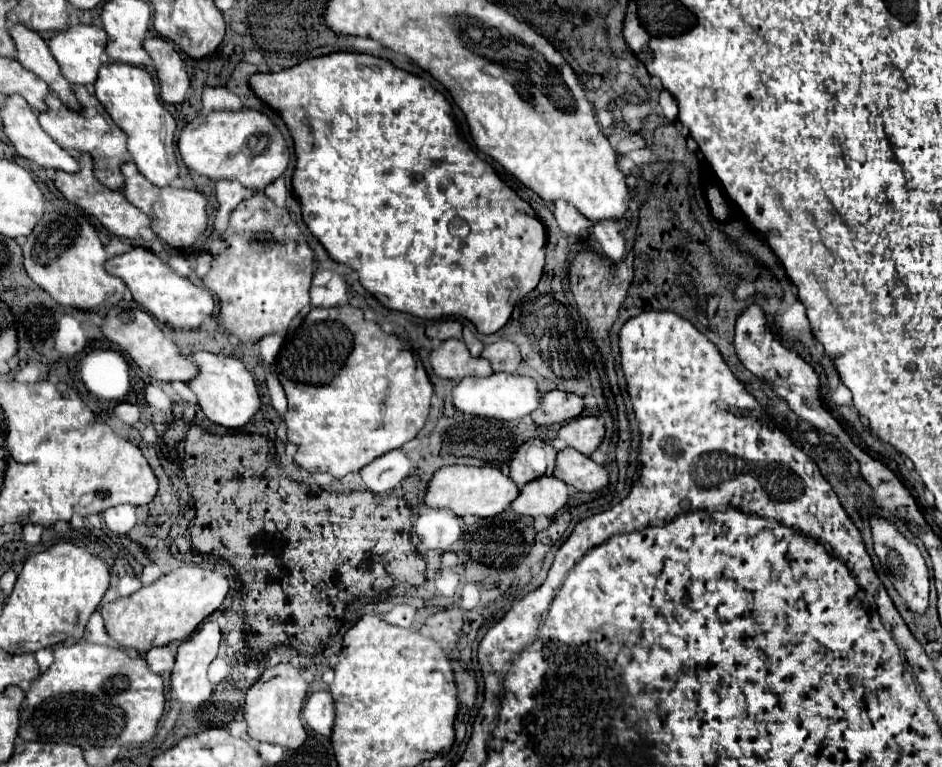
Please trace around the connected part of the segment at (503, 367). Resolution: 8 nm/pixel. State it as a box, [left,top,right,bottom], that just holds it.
[481,339,521,373]

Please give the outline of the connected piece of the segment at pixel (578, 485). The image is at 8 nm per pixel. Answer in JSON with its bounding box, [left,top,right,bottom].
[553,447,609,491]

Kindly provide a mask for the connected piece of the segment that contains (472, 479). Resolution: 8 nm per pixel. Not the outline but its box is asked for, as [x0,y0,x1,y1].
[425,465,519,517]

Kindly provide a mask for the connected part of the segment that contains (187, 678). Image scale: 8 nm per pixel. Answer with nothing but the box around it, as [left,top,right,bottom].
[171,621,221,705]

